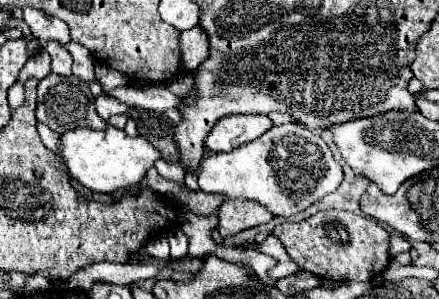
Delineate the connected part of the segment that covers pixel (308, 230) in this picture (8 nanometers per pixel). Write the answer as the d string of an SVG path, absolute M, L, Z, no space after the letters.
M321 210L315 216L301 220L301 222L283 222L283 224L275 226L275 230L271 234L283 242L291 260L295 264L299 264L301 270L311 272L311 274L325 278L325 280L333 280L333 282L367 282L367 280L373 280L375 276L379 276L389 266L389 260L391 260L391 256L389 256L389 232L377 220L365 218L365 216L359 216L353 212Z

